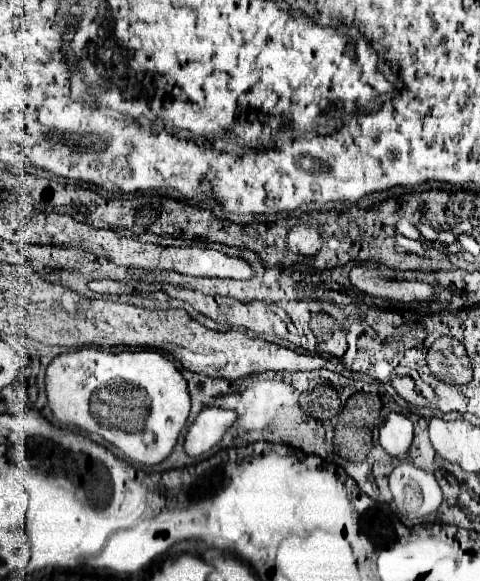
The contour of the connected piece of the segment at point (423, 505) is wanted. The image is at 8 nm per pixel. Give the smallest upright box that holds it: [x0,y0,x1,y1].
[390,462,442,522]

